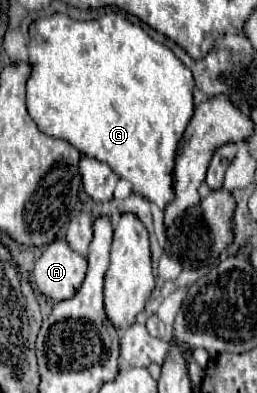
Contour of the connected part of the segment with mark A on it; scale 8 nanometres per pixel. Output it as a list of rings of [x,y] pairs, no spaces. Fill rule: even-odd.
[[[66,239],[50,243],[34,265],[36,287],[52,301],[70,299],[82,285],[88,261],[72,251]]]

